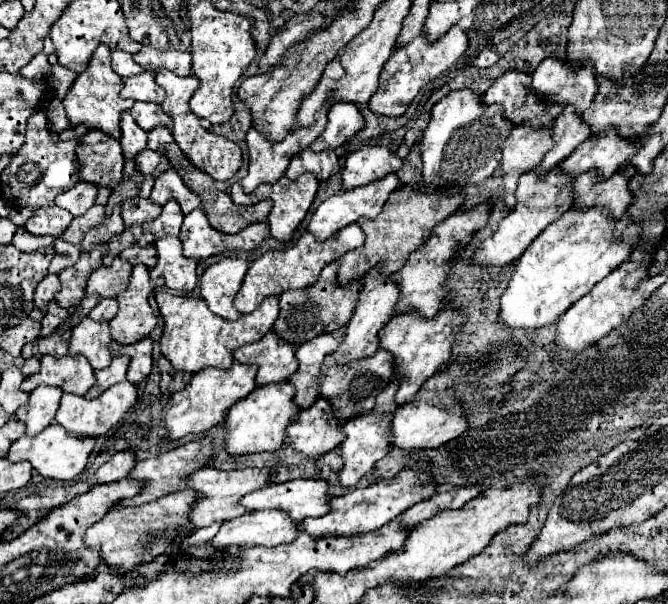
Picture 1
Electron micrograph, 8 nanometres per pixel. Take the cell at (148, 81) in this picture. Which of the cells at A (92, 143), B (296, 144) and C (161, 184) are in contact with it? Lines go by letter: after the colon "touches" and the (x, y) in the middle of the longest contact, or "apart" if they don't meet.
A: apart
B: apart
C: apart

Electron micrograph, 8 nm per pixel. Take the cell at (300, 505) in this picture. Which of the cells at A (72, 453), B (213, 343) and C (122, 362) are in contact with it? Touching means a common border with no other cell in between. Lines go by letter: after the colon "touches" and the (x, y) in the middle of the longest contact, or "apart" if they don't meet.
A: apart
B: apart
C: apart

